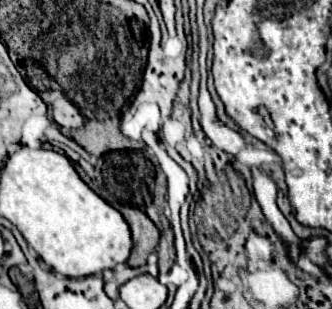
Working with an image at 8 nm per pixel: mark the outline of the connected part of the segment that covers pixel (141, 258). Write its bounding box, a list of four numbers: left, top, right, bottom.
[123,207,159,267]

